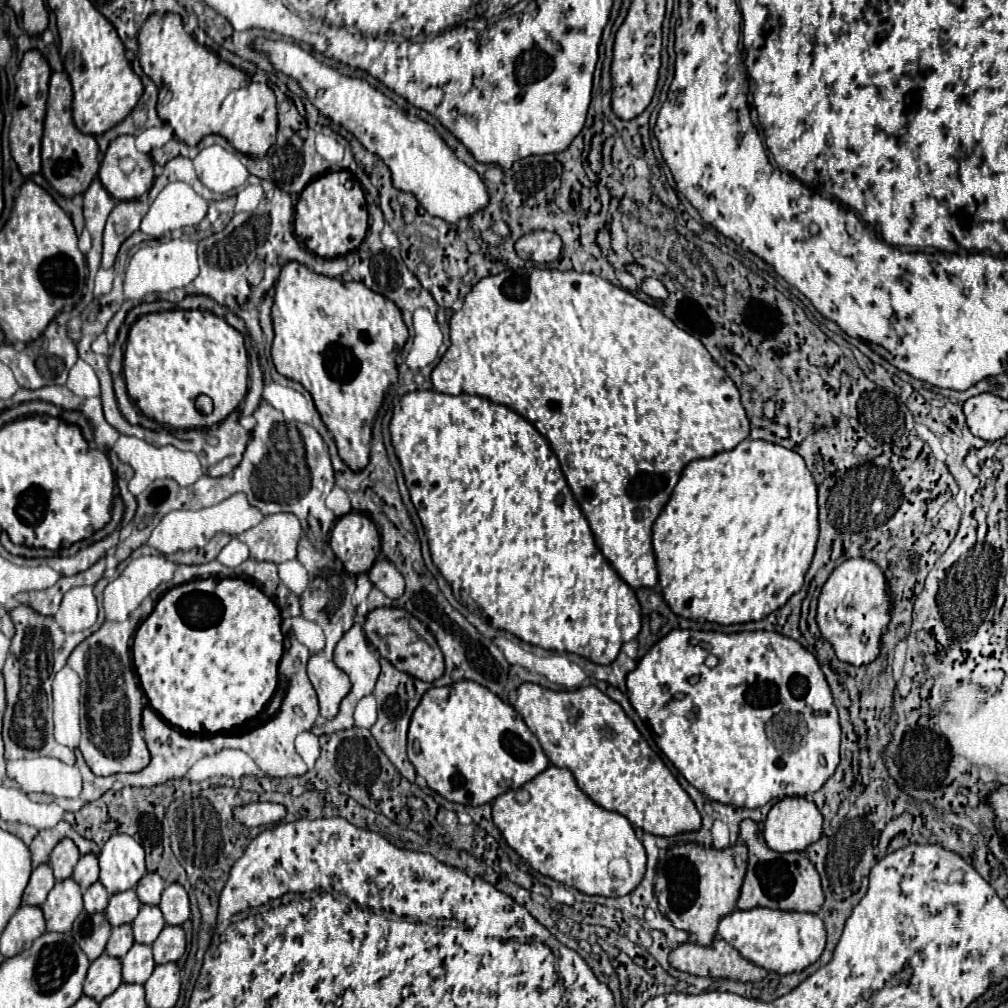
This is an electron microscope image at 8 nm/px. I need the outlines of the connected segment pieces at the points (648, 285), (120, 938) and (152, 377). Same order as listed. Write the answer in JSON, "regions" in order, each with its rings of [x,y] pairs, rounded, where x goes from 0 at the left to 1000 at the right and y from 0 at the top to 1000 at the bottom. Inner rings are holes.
{"regions":[[[[641,276],[641,278],[635,282],[635,288],[637,288],[639,292],[643,292],[645,296],[649,296],[649,298],[659,298],[659,296],[663,294],[659,282],[657,282],[653,276]]],[[[123,917],[119,921],[111,921],[111,929],[109,929],[107,937],[105,937],[105,946],[113,948],[113,950],[121,950],[131,938],[133,938],[131,919]]],[[[167,308],[167,310],[145,312],[131,321],[123,347],[121,371],[131,399],[143,413],[159,421],[167,421],[171,425],[183,425],[183,427],[210,425],[218,421],[228,409],[232,409],[236,401],[244,395],[246,351],[238,329],[226,323],[222,315],[202,308]],[[198,391],[208,393],[212,399],[212,409],[208,413],[200,411],[194,405],[194,395]]]]}

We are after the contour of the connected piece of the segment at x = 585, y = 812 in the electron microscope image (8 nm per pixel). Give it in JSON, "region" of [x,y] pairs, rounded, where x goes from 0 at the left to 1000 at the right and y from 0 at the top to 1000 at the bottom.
{"region":[[[544,760],[538,768],[526,774],[516,788],[510,784],[494,790],[488,796],[488,813],[498,825],[504,839],[522,853],[538,869],[544,869],[560,879],[571,881],[577,887],[593,887],[593,889],[621,889],[625,887],[641,865],[641,845],[635,833],[629,827],[627,817],[621,810],[613,806],[605,806],[593,798],[589,798],[573,780],[565,764]]]}

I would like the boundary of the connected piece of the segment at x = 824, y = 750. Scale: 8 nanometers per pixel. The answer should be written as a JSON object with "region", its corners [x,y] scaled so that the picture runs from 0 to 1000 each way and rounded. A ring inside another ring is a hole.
{"region":[[[667,625],[663,631],[659,631],[655,637],[651,637],[641,647],[641,651],[633,657],[631,665],[627,665],[623,669],[623,687],[621,688],[623,688],[623,694],[627,696],[629,704],[633,706],[633,710],[647,720],[647,724],[651,728],[653,742],[663,750],[663,754],[669,758],[669,762],[692,786],[696,786],[702,794],[708,794],[708,796],[714,796],[714,798],[724,798],[724,800],[730,800],[730,802],[754,802],[764,794],[776,794],[776,792],[782,792],[782,790],[802,792],[808,786],[812,786],[823,770],[827,770],[827,764],[833,758],[833,730],[835,730],[835,724],[833,724],[833,718],[831,718],[831,706],[829,706],[823,683],[821,683],[819,673],[817,673],[817,669],[813,665],[813,659],[796,639],[792,639],[790,635],[780,633],[776,629],[770,629],[770,627],[714,629],[714,627]],[[704,649],[714,653],[714,659],[710,663],[702,663],[698,659],[698,653],[704,651]],[[786,704],[790,704],[790,710],[796,710],[800,718],[796,716],[796,712],[790,718],[786,716],[786,712],[778,712],[778,710],[786,710],[784,708]],[[788,720],[796,722],[796,736],[790,734],[792,724],[788,724]]]}

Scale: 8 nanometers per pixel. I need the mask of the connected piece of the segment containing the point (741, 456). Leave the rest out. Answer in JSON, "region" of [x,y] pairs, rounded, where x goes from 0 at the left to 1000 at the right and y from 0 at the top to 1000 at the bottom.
{"region":[[[740,435],[736,437],[728,446],[714,448],[706,454],[694,454],[685,458],[677,472],[675,478],[671,480],[663,500],[651,514],[647,522],[647,538],[649,538],[649,550],[651,550],[651,560],[653,560],[653,579],[657,583],[657,591],[665,605],[677,613],[683,615],[692,615],[692,617],[710,617],[714,621],[726,621],[726,619],[740,619],[740,617],[752,617],[758,615],[762,609],[768,605],[776,603],[784,591],[788,591],[798,577],[798,569],[804,563],[808,544],[812,536],[812,502],[810,502],[810,480],[806,470],[802,468],[798,456],[776,442],[770,442],[760,437],[746,437]]]}

